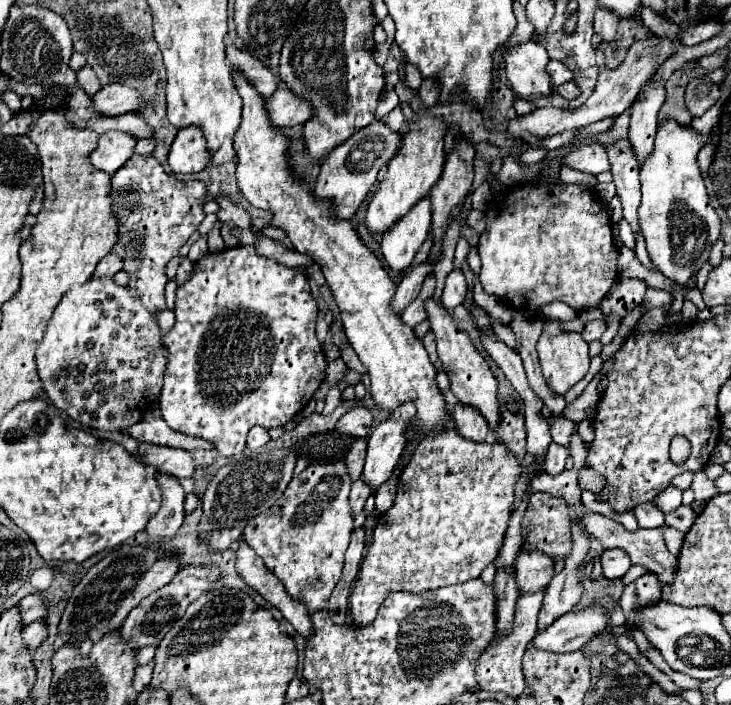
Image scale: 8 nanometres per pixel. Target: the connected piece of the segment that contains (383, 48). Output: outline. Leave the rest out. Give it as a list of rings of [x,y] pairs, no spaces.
[[[385,41],[385,43],[381,43],[381,45],[375,45],[375,49],[373,49],[373,59],[375,59],[375,63],[377,63],[379,67],[383,67],[385,59],[387,59],[387,55],[389,55],[389,49],[391,49],[391,43],[389,43],[389,41]]]

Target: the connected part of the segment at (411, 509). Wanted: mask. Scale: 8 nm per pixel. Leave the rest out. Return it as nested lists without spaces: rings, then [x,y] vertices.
[[[455,429],[441,431],[441,435],[433,435],[433,439],[423,439],[399,477],[395,505],[379,517],[379,525],[373,531],[373,543],[369,545],[361,571],[353,583],[349,599],[353,623],[357,627],[369,625],[377,617],[381,603],[395,591],[421,593],[479,577],[501,551],[515,503],[515,483],[521,473],[519,461],[505,443],[467,441]]]

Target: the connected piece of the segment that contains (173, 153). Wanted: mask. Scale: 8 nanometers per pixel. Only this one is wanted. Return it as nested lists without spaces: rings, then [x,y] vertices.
[[[185,127],[179,131],[177,139],[169,151],[169,167],[175,175],[189,175],[203,171],[209,165],[209,147],[205,143],[201,127]]]

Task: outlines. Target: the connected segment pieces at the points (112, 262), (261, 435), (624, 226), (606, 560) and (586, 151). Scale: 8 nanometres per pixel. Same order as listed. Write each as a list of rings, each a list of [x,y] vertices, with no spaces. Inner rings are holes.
[[[109,253],[109,255],[105,255],[99,261],[93,277],[97,277],[97,279],[101,279],[101,277],[113,277],[117,271],[121,271],[121,259],[117,259],[117,255]]]
[[[253,427],[251,431],[249,431],[249,435],[247,435],[247,447],[249,449],[259,449],[259,447],[263,447],[265,443],[269,441],[269,433],[267,433],[267,429],[263,429],[263,427]]]
[[[623,219],[619,221],[619,237],[621,237],[623,245],[625,245],[625,247],[629,247],[629,249],[635,253],[635,235],[633,235],[633,231],[631,231],[629,223],[625,223]]]
[[[607,549],[599,559],[601,559],[603,575],[607,579],[621,579],[631,567],[629,555],[625,551],[621,551],[621,549]]]
[[[587,143],[583,147],[577,147],[573,153],[569,153],[563,159],[563,163],[573,169],[579,169],[583,173],[591,173],[591,175],[609,171],[609,159],[605,155],[603,145],[599,145],[599,143]]]

